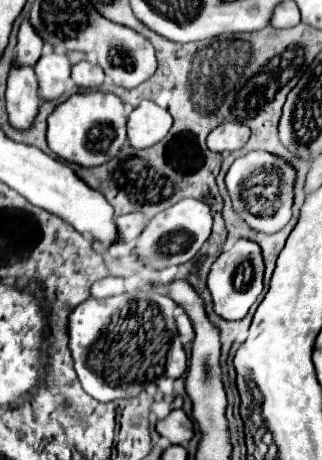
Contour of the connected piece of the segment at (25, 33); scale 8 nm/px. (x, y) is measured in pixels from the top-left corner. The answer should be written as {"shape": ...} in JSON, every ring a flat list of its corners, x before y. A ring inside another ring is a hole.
{"shape":[[23,18,17,38,19,38,19,42,17,42,17,64,33,66,39,60,41,48,43,48,45,42,37,34,37,30,31,26,29,18]]}

